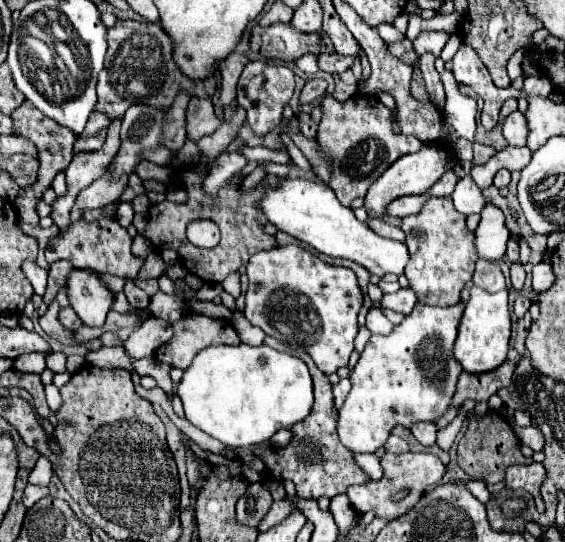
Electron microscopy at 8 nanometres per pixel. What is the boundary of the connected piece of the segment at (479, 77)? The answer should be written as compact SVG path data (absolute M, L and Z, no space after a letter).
M469 47L469 51L457 51L457 53L455 53L455 57L453 57L453 75L455 75L455 79L457 79L459 83L471 87L471 89L485 101L483 111L481 111L481 123L483 123L485 129L493 129L493 127L489 127L489 121L497 121L497 119L499 119L499 109L501 109L501 105L503 105L509 97L519 97L519 91L517 91L515 87L499 89L499 87L493 85L487 67L483 65L483 61L479 59L479 55L477 55L471 47Z

